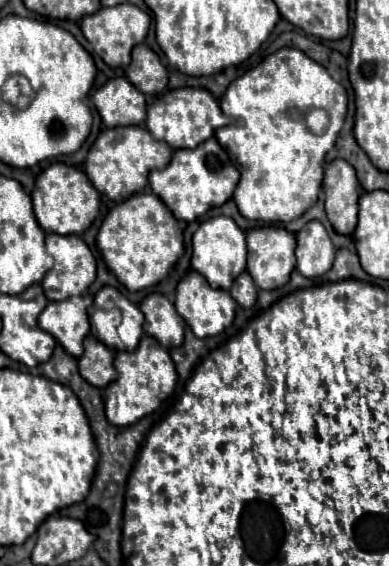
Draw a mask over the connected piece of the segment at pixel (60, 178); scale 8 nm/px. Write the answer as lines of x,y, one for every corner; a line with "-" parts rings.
52,163
36,179
36,189
32,191
32,203
36,221
48,233
84,233
98,215
100,195
90,185
84,171
64,163

